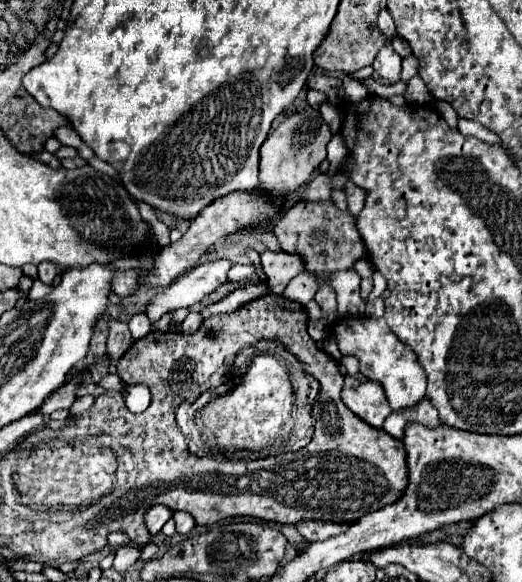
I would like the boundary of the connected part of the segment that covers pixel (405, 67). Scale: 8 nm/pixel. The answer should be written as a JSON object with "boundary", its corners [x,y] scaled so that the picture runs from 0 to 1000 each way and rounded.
{"boundary":[[[785,95],[785,98],[778,98],[778,101],[770,105],[770,125],[766,125],[766,136],[770,136],[774,143],[782,143],[797,125],[801,125],[801,101],[797,101],[793,95]]]}

